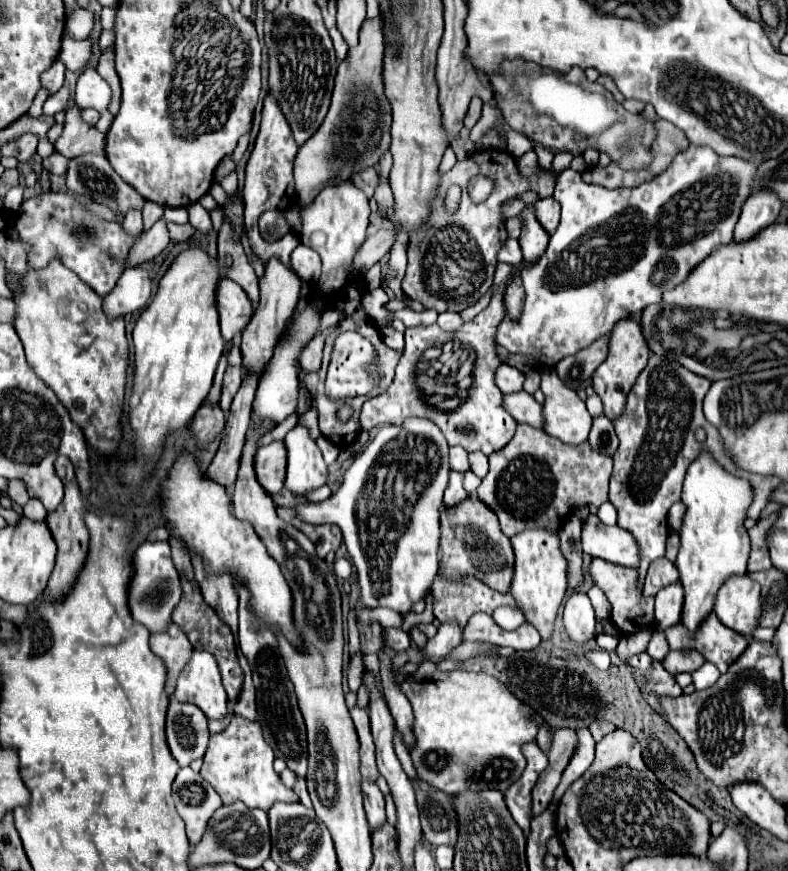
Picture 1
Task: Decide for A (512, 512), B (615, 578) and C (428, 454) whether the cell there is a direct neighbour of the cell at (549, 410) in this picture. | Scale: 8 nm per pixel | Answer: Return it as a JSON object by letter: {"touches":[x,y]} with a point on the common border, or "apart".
{"A":{"touches":[562,440]},"B":"apart","C":"apart"}

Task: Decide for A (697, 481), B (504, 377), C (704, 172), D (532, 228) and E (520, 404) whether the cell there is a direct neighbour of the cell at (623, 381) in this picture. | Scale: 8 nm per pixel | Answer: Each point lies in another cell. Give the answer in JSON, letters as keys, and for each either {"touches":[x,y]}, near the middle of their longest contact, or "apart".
{"A":"apart","B":"apart","C":{"touches":[619,320]},"D":"apart","E":"apart"}

